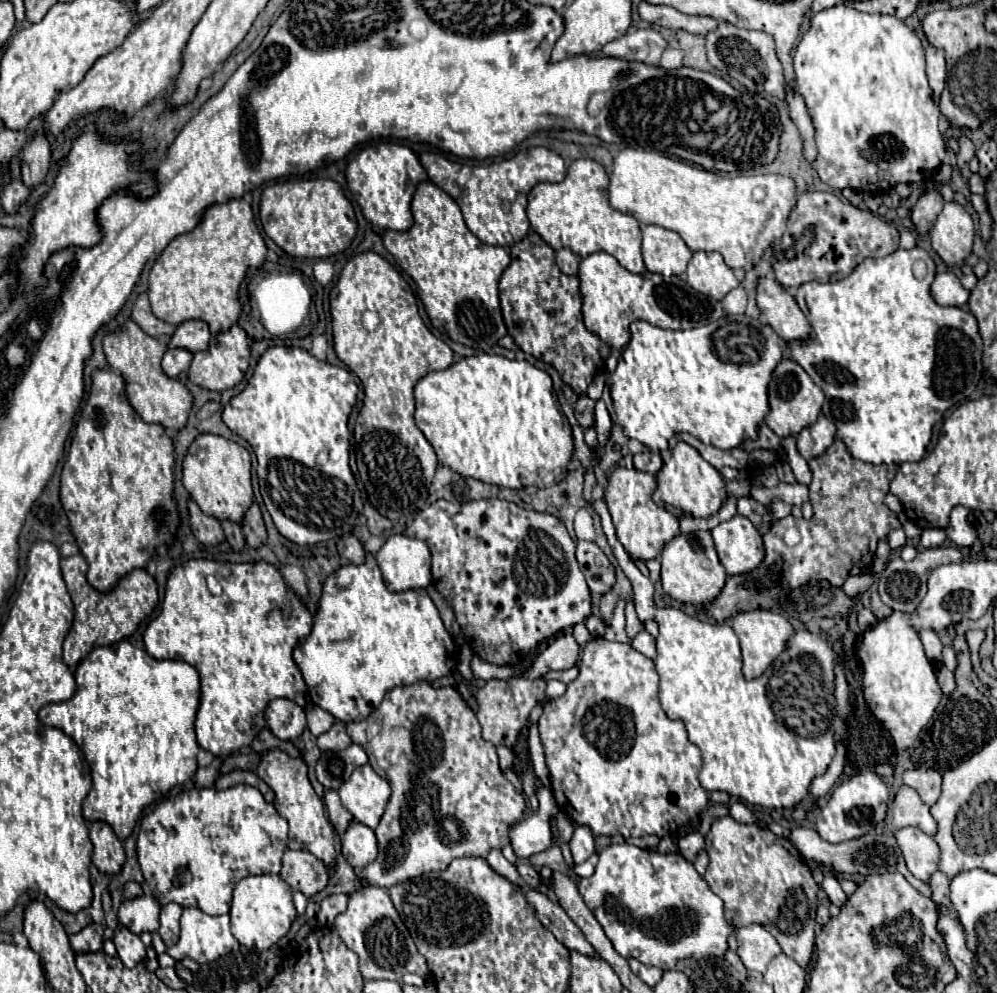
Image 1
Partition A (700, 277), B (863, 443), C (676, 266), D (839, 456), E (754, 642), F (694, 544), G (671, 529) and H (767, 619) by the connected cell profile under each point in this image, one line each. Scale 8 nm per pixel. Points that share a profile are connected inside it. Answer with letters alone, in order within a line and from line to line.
A
B
C
D
E H
F
G

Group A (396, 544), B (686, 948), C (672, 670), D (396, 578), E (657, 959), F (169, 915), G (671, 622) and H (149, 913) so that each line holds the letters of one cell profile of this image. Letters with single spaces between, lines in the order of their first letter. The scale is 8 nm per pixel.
A D
B E
C G
F
H

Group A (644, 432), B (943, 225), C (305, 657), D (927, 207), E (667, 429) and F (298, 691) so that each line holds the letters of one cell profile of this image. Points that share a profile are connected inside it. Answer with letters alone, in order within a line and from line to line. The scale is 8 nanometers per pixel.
A E
B
C
D
F

